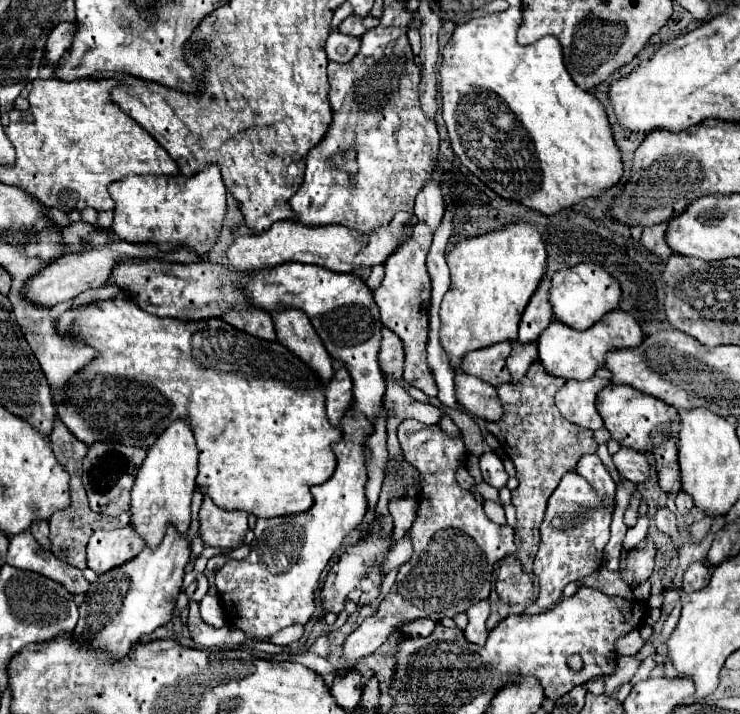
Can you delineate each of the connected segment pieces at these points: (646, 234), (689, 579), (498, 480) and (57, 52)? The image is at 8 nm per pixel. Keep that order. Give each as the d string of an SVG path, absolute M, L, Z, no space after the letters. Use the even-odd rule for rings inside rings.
M661 223L661 225L653 225L653 227L645 227L645 229L643 229L643 235L641 235L643 247L645 247L649 253L657 255L659 259L667 259L667 257L673 253L673 251L669 249L669 245L665 243L665 229L667 229L667 225Z
M695 561L689 565L689 569L683 575L683 593L693 593L697 589L703 589L709 583L709 569L703 565L703 561Z
M493 451L481 457L481 475L483 475L483 481L487 481L495 489L503 489L509 479L503 469L501 457L497 457Z
M61 21L53 33L49 35L47 39L47 45L45 45L45 59L49 63L59 63L59 59L63 57L63 53L69 49L69 45L73 43L73 37L75 37L75 29L77 29L77 23L75 21Z

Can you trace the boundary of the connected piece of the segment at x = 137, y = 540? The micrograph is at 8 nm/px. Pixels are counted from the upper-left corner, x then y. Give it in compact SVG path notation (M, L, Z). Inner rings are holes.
M133 525L121 529L99 529L87 545L87 565L97 573L105 573L115 565L123 565L143 549L141 537L133 533Z

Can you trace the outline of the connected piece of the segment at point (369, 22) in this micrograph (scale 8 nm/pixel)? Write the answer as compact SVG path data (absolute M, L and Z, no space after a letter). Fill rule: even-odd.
M349 15L341 25L339 25L339 31L345 33L345 35L355 35L355 37L361 37L369 27L375 27L379 21L375 17L355 17L355 15Z

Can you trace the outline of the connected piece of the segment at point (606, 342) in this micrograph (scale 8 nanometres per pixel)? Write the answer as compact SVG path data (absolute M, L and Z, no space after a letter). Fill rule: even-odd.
M621 309L609 311L601 321L597 321L587 331L575 331L571 327L565 327L559 321L551 321L549 329L545 329L545 333L541 333L541 337L537 339L539 361L543 363L545 371L553 377L561 377L565 381L589 379L599 367L603 367L607 351L623 349L623 347L637 347L641 345L643 337L645 335L641 327L637 325L637 321L633 321L633 317L629 317L629 313Z

